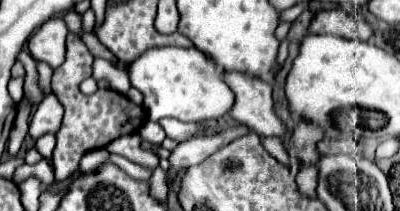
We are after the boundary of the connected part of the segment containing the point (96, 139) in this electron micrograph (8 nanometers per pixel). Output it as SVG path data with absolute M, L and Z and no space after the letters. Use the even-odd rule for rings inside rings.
M69 32L67 34L67 54L65 62L55 68L53 74L53 94L59 98L59 102L65 106L65 116L61 122L61 128L57 132L57 146L53 150L53 170L55 170L55 180L63 182L73 178L73 174L79 170L79 160L85 152L95 150L95 148L105 148L109 142L123 134L133 134L139 132L143 122L147 120L147 112L143 106L133 104L127 96L113 92L113 90L99 90L95 94L81 94L79 84L91 76L91 64L93 64L93 54L81 40L81 36Z

